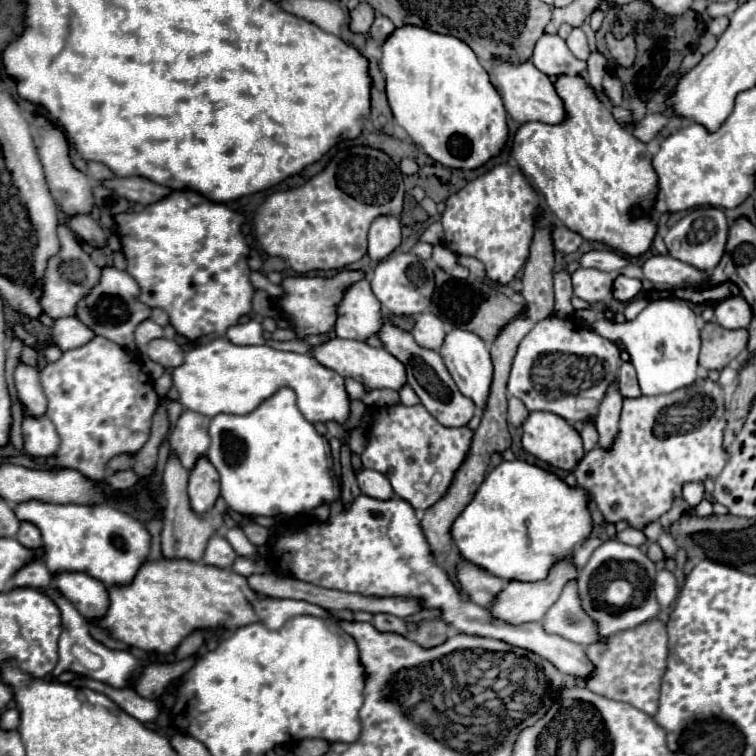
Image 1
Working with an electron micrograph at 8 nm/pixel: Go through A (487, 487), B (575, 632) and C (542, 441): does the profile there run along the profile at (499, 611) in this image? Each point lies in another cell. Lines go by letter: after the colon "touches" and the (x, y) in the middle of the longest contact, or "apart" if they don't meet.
A: touches (538, 580)
B: touches (558, 598)
C: apart

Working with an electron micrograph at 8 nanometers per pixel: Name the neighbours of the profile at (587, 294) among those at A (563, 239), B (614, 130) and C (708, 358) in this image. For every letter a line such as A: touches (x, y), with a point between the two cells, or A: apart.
A: apart
B: apart
C: apart

